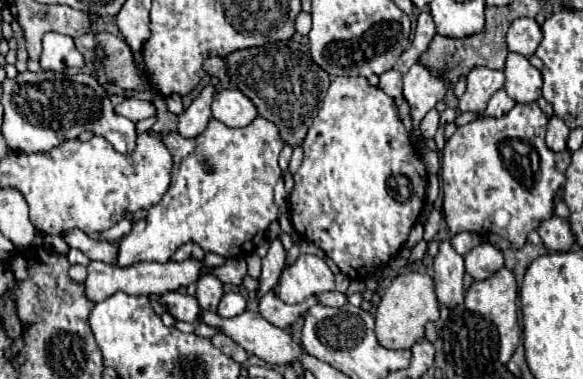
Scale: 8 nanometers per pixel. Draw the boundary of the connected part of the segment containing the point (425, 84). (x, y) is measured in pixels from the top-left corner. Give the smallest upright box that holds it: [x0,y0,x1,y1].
[403,64,447,142]

